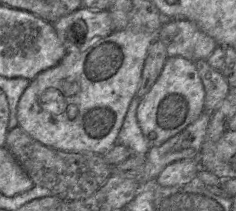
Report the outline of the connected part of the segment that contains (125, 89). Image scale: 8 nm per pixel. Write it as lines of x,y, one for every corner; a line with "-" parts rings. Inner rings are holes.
114,31
96,40
87,49
67,52
54,67
39,73
21,96
17,107
18,125
41,144
65,152
92,152
103,155
116,143
128,107
138,90
144,63
158,32
-
64,81
77,82
80,90
73,96
62,93

